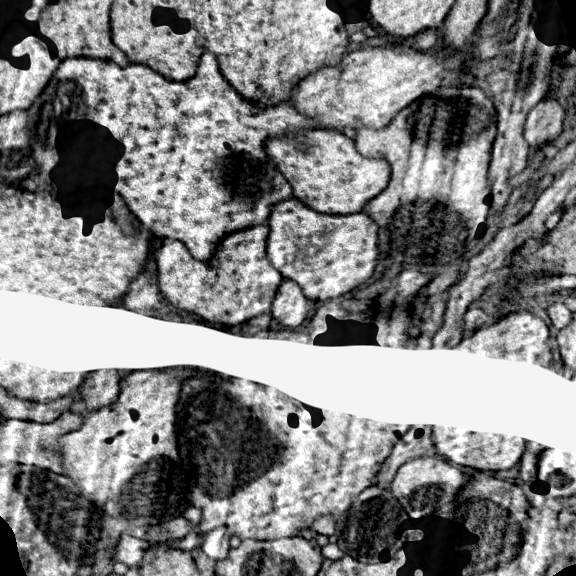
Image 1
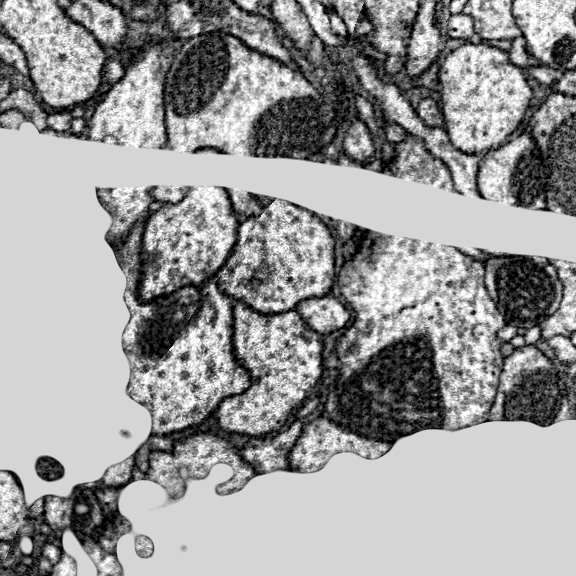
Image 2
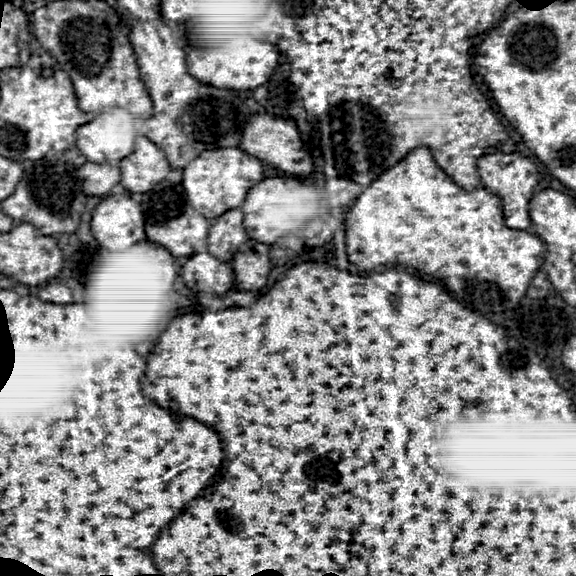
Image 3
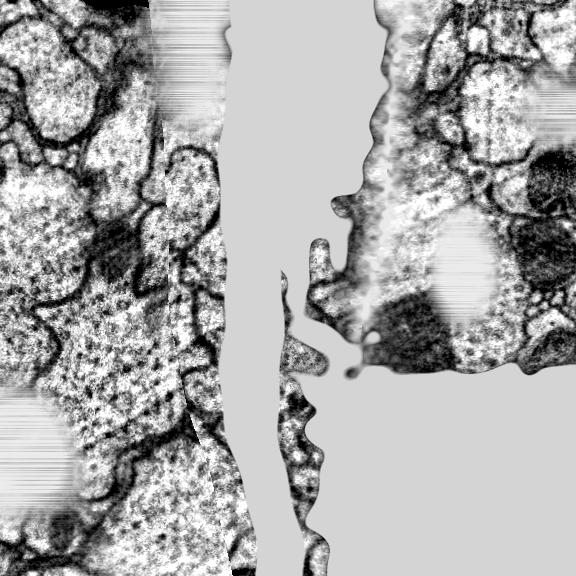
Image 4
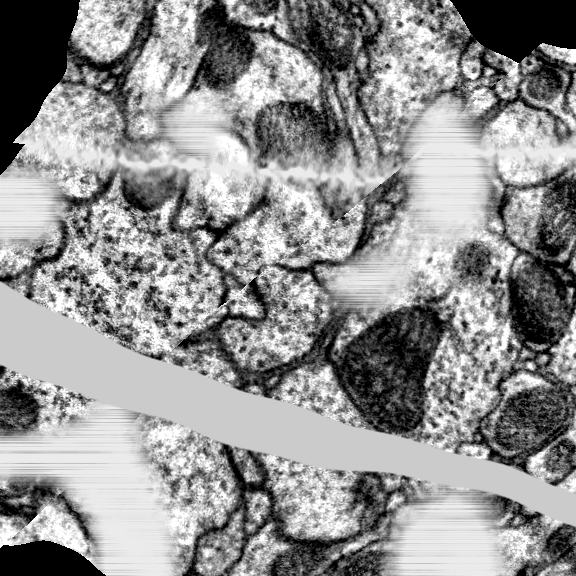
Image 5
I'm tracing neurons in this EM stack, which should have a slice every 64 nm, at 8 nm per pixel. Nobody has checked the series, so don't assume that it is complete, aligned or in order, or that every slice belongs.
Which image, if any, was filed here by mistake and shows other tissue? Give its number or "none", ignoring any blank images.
3

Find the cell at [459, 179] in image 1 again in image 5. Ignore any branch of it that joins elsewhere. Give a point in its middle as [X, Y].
[266, 88]

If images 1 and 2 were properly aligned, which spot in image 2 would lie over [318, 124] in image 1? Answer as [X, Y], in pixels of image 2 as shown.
[137, 234]

